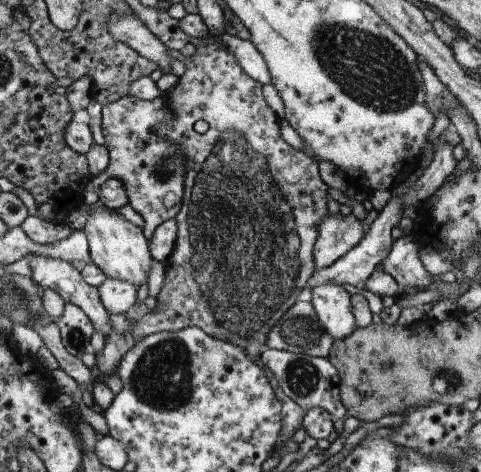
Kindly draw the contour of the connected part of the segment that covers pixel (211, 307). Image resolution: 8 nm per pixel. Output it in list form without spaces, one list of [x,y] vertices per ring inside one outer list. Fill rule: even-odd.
[[[196,41],[196,51],[191,56],[185,57],[183,62],[186,70],[182,76],[179,76],[179,83],[161,96],[166,99],[166,104],[173,113],[173,119],[168,119],[165,123],[162,123],[159,132],[162,137],[168,137],[188,157],[185,176],[185,199],[182,201],[181,214],[174,218],[178,223],[176,244],[168,260],[164,262],[165,279],[162,289],[156,297],[157,301],[160,302],[160,311],[147,313],[135,322],[136,340],[152,335],[152,332],[181,331],[188,327],[200,327],[205,333],[209,333],[211,337],[241,346],[251,359],[262,363],[262,355],[269,348],[268,334],[270,330],[282,320],[285,312],[298,300],[300,292],[307,286],[308,279],[316,270],[313,248],[319,235],[319,226],[330,214],[328,211],[329,186],[324,181],[320,181],[318,161],[315,161],[304,151],[296,150],[284,142],[284,139],[280,136],[278,118],[276,118],[274,110],[266,104],[266,100],[262,96],[262,84],[250,78],[244,72],[238,59],[228,47],[224,47],[224,44],[219,46],[214,41],[208,41],[205,45]],[[198,120],[204,120],[208,123],[207,132],[201,134],[194,130],[194,124]]]

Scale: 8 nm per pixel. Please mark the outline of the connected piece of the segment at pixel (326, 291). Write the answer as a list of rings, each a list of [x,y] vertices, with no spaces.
[[[318,285],[311,292],[318,320],[334,341],[344,340],[354,332],[357,324],[351,309],[351,295],[342,285]]]

